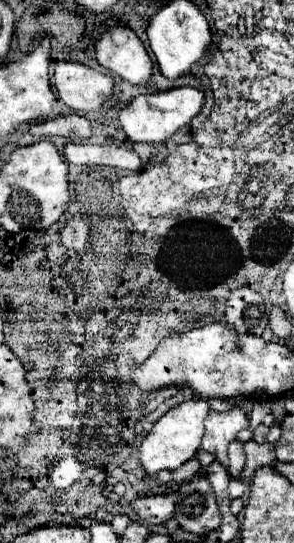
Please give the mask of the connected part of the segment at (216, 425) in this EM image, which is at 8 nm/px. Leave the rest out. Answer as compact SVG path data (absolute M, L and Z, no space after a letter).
M231 407L229 411L209 409L201 449L213 453L221 465L229 465L227 447L245 427L249 427L249 419L239 407Z

